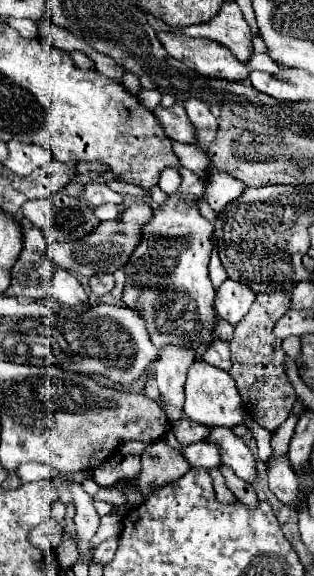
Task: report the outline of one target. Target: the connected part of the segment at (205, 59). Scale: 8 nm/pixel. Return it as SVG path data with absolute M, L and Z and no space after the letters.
M158 32L158 40L166 52L182 60L194 72L208 78L222 78L232 82L242 82L248 78L248 68L234 60L232 52L212 40L188 38L174 32Z

